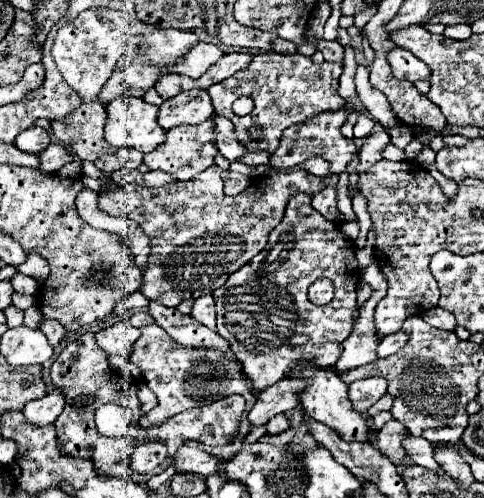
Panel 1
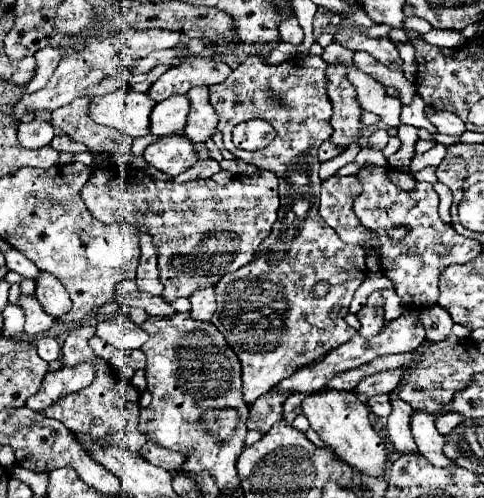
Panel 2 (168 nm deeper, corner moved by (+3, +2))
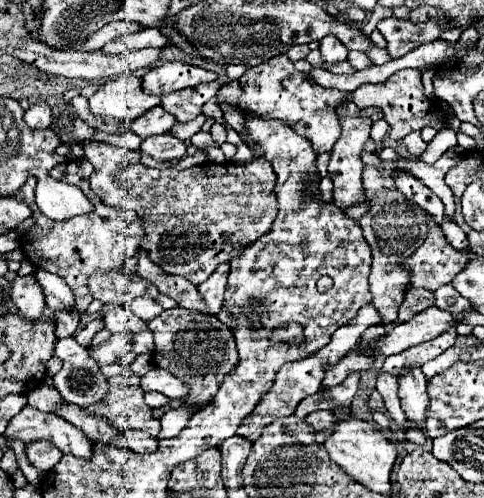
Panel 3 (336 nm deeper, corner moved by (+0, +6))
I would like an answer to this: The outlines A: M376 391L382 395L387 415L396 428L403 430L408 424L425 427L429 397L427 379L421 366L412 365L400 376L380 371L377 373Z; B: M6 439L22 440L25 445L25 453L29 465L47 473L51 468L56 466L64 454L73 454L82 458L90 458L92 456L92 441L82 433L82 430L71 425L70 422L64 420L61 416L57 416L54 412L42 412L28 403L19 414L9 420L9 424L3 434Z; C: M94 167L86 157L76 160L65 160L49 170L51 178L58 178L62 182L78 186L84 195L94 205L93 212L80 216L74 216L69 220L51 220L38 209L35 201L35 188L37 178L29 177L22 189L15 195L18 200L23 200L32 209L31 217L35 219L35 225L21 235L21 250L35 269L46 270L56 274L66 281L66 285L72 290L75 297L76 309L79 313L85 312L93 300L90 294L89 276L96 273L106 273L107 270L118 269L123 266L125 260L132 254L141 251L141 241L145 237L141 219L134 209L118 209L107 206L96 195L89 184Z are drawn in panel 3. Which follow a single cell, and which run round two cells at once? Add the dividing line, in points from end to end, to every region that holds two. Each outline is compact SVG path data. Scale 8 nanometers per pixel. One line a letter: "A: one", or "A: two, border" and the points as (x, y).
A: two, border (398, 376), (397, 393), (400, 407), (409, 423)
B: two, border (24, 444), (33, 439), (43, 438), (53, 443), (63, 454)
C: one

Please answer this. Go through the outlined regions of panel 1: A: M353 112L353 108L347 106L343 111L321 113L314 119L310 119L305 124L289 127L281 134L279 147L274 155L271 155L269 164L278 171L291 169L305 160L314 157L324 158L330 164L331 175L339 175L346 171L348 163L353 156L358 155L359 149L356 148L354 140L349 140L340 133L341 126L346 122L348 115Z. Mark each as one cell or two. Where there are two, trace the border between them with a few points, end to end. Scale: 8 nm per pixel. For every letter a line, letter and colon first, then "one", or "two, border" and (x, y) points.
A: one

